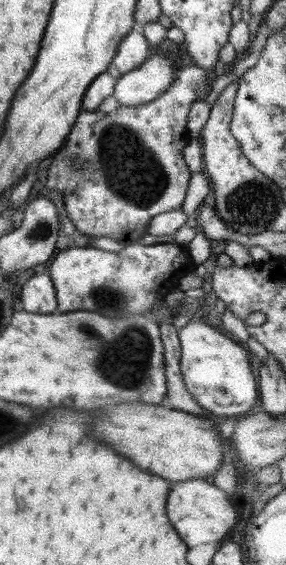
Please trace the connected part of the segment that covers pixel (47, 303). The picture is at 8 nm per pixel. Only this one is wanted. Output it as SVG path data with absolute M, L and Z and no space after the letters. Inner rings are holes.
M47 274L31 276L22 286L17 305L27 312L49 314L57 308L56 290Z

